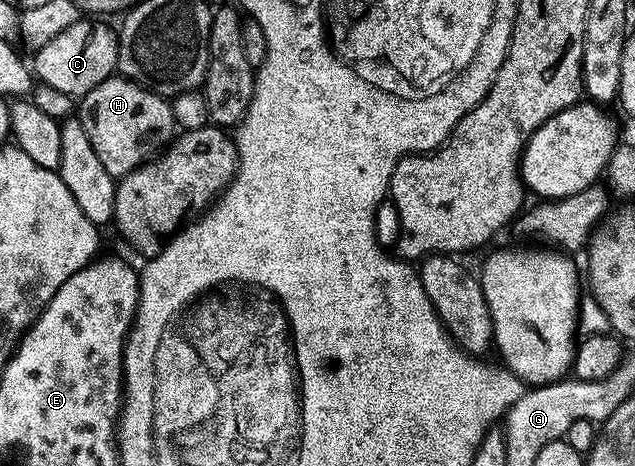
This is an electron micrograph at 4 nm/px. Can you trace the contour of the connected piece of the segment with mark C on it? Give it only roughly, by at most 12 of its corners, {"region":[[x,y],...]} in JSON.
{"region":[[80,19],[36,50],[42,84],[82,97],[114,74],[118,32]]}

